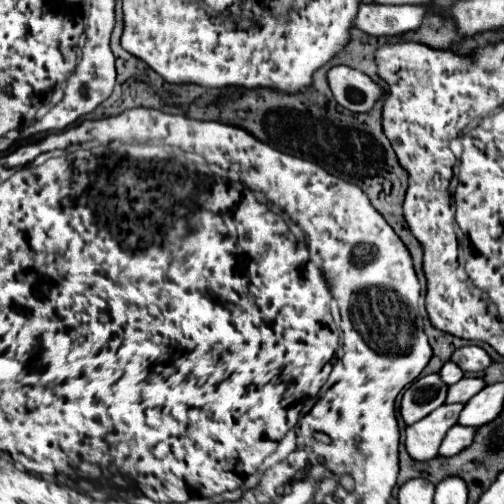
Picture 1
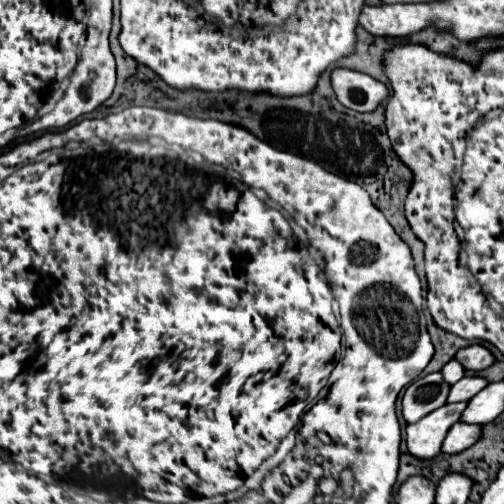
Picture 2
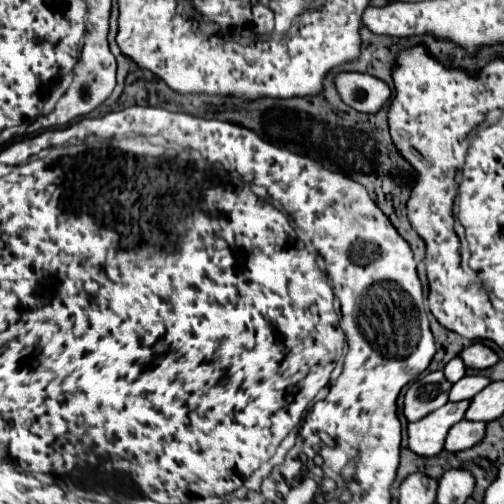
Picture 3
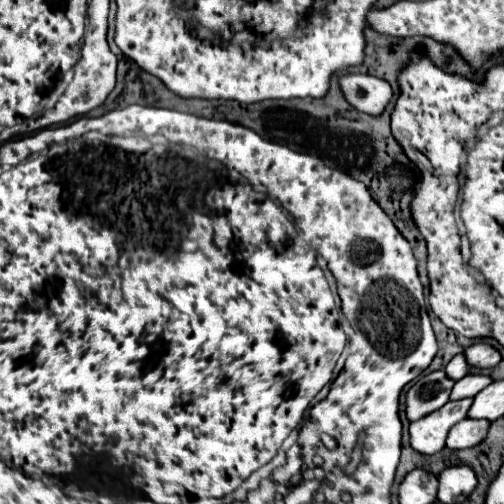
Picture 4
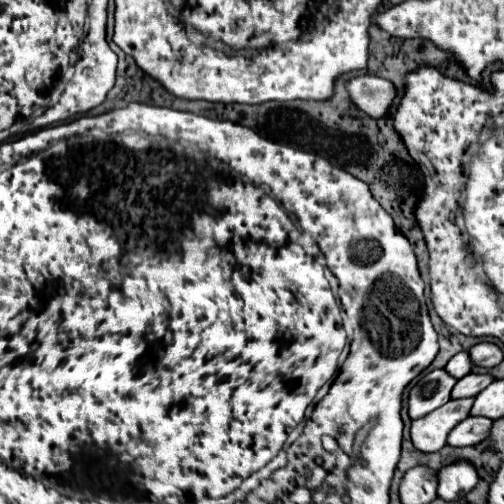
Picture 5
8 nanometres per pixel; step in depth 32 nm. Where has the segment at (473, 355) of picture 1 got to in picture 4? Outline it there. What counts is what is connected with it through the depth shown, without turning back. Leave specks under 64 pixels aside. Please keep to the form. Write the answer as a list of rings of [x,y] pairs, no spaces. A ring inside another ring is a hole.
[[[478,342],[478,344],[472,344],[470,348],[466,348],[464,356],[466,356],[466,362],[476,368],[494,368],[500,362],[498,350],[484,342]]]

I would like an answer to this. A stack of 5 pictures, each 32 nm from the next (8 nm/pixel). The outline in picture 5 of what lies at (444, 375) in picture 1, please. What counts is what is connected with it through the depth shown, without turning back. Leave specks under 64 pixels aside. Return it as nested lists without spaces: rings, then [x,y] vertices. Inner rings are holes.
[[[468,352],[456,354],[456,356],[450,358],[450,362],[446,364],[446,372],[448,372],[450,376],[454,376],[456,380],[460,380],[464,374],[470,374],[470,368],[472,368],[472,364],[470,364],[470,360],[468,360]]]

